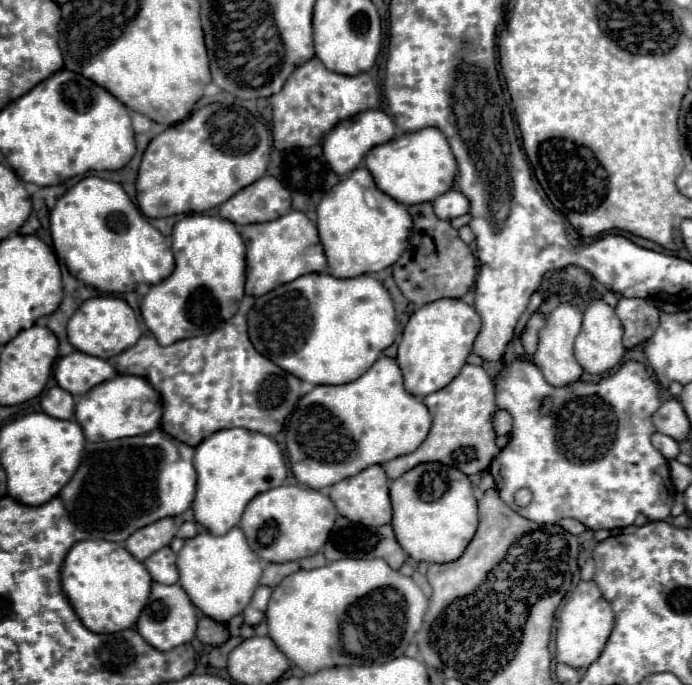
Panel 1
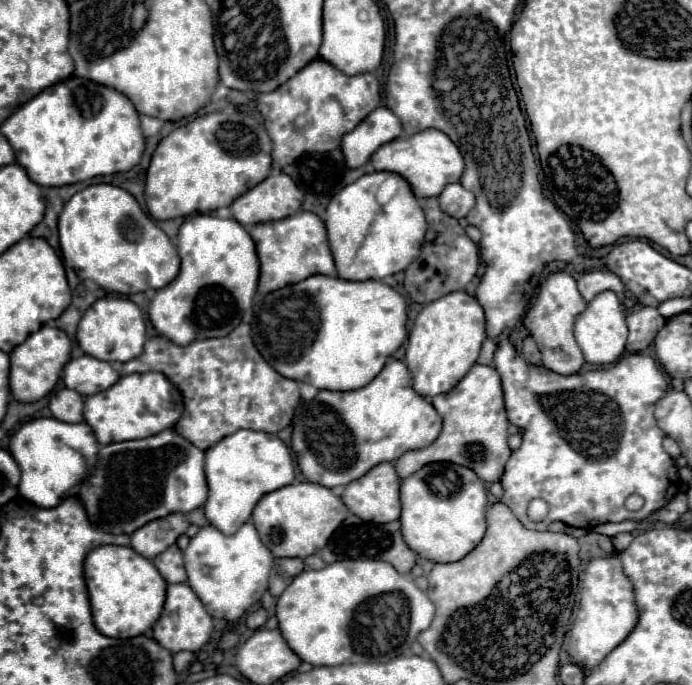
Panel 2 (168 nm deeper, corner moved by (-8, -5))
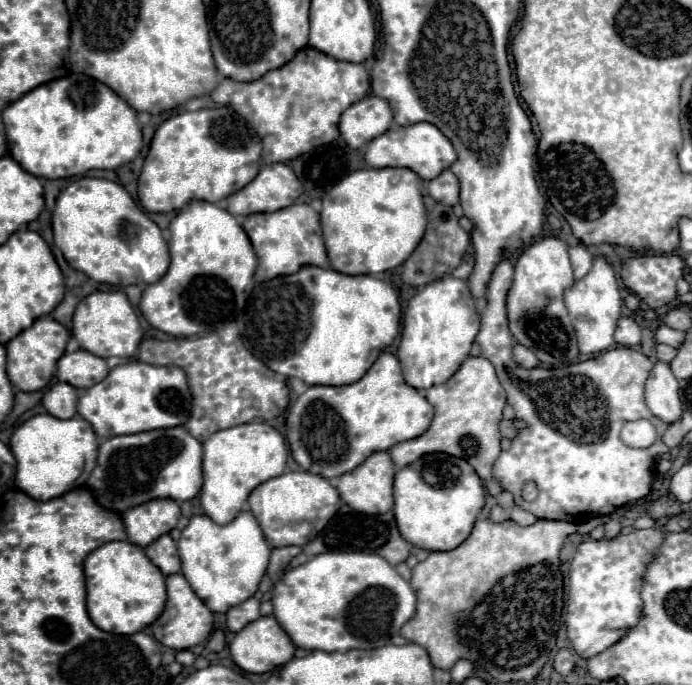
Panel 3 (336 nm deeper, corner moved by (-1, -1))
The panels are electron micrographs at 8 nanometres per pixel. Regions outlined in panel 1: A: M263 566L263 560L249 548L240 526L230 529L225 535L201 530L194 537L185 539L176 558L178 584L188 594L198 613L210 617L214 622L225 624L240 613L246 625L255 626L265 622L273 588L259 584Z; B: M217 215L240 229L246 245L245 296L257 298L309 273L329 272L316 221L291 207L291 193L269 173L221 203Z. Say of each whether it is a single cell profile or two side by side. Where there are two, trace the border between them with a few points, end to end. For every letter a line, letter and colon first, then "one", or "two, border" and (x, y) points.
A: two, border (259, 584), (250, 599), (242, 613)
B: two, border (292, 210), (273, 220), (238, 227)

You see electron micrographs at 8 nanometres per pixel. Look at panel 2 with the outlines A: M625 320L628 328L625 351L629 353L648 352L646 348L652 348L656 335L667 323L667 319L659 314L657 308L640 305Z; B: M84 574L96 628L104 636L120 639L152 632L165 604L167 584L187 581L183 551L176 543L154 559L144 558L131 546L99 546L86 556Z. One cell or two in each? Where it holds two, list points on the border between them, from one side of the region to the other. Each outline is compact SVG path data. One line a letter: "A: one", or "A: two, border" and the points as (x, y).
A: one
B: two, border (151, 559), (151, 562), (167, 583)

